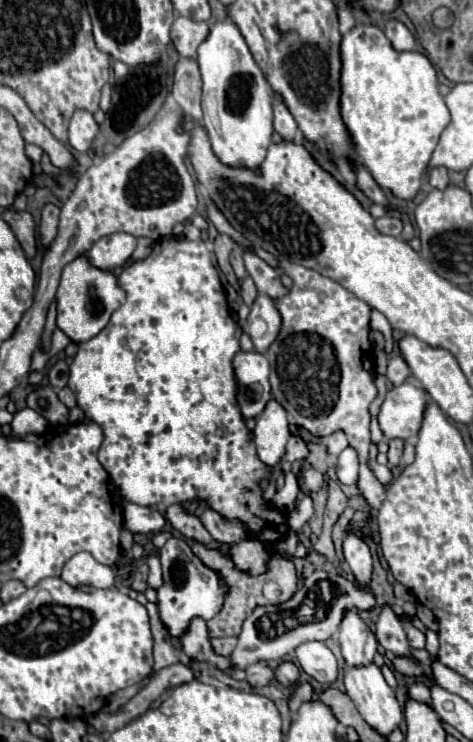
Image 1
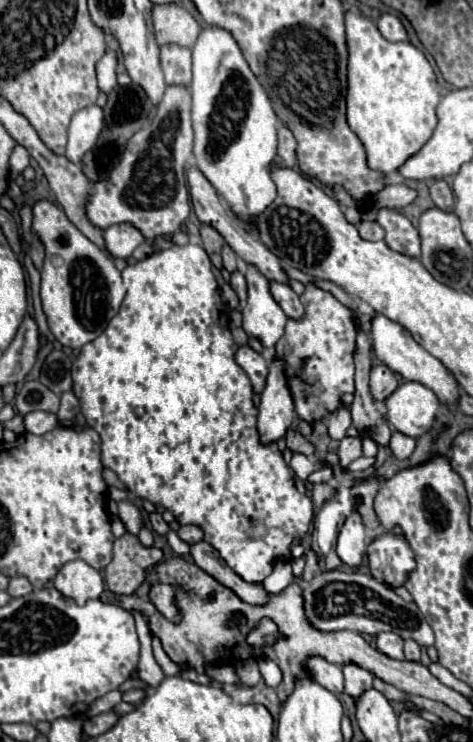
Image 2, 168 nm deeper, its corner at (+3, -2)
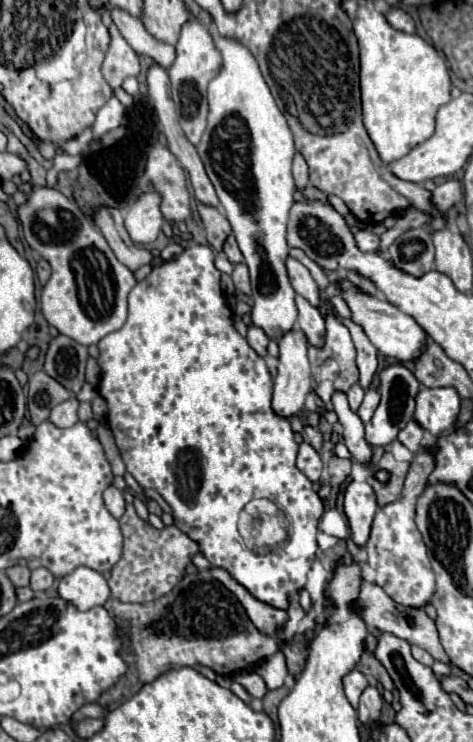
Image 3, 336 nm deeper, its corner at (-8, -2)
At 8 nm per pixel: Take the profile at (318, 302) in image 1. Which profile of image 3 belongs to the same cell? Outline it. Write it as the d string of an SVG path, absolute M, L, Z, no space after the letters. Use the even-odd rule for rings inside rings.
M333 307L327 309L325 327L327 327L327 333L325 333L325 343L323 343L323 347L315 347L315 345L311 345L311 343L307 343L307 347L309 347L311 375L313 375L313 381L315 381L313 391L323 399L323 403L329 403L329 401L331 401L331 395L333 395L335 391L347 393L349 387L353 387L355 383L359 383L359 369L357 369L357 365L355 365L355 345L353 345L351 333L349 333L349 329L337 319Z

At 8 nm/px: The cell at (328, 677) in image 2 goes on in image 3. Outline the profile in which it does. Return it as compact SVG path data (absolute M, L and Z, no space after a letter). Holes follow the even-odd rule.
M353 669L353 671L349 671L343 679L343 687L345 687L345 695L347 695L347 699L349 699L349 703L357 709L357 703L359 703L359 695L361 695L361 691L369 685L369 681L367 681L367 677L363 675L363 673L359 673L357 669Z

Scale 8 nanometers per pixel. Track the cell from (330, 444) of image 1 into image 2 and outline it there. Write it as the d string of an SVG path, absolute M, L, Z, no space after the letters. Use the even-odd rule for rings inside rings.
M340 405L340 409L336 409L336 413L330 415L330 423L328 423L328 433L332 439L340 441L346 433L346 429L352 425L352 417L350 417L350 407L348 405Z

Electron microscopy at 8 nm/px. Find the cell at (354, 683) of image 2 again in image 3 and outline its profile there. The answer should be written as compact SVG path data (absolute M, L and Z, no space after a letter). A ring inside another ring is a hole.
M367 685L367 689L361 693L359 699L359 719L363 725L371 725L379 713L381 713L383 697L375 685Z

